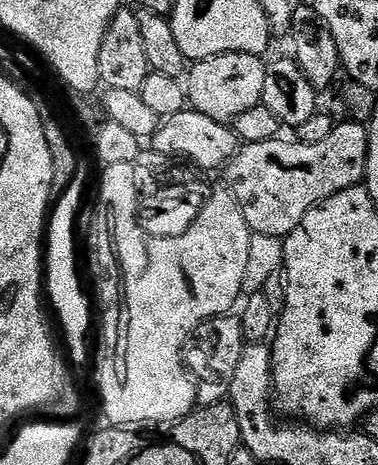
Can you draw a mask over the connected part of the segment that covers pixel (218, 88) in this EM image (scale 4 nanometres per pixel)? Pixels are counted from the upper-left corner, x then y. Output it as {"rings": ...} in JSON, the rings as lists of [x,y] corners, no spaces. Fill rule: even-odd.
{"rings":[[[230,53],[229,55],[215,55],[209,59],[193,62],[186,75],[186,90],[191,110],[206,113],[206,117],[214,117],[214,121],[219,123],[231,124],[242,113],[246,113],[246,109],[261,106],[267,72],[265,60],[258,55]]]}

